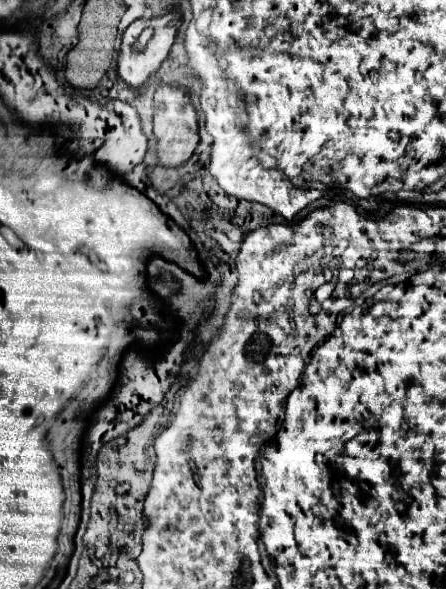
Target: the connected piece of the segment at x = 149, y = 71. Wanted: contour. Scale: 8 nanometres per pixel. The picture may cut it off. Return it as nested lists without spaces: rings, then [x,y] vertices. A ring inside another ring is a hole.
[[[171,12],[171,14],[165,14],[165,16],[161,16],[161,18],[137,20],[137,22],[133,22],[133,24],[125,30],[123,42],[121,42],[121,50],[119,50],[119,58],[117,58],[117,74],[119,74],[119,78],[121,78],[127,86],[131,86],[135,92],[139,92],[139,90],[143,90],[143,88],[147,86],[149,78],[159,70],[161,62],[167,58],[167,54],[169,54],[169,50],[171,50],[171,46],[173,46],[175,32],[177,32],[179,24],[181,24],[179,16],[175,16],[175,14]],[[145,28],[153,28],[153,38],[149,40],[149,44],[145,46],[145,50],[133,52],[133,42],[139,38],[139,34],[141,34]]]

